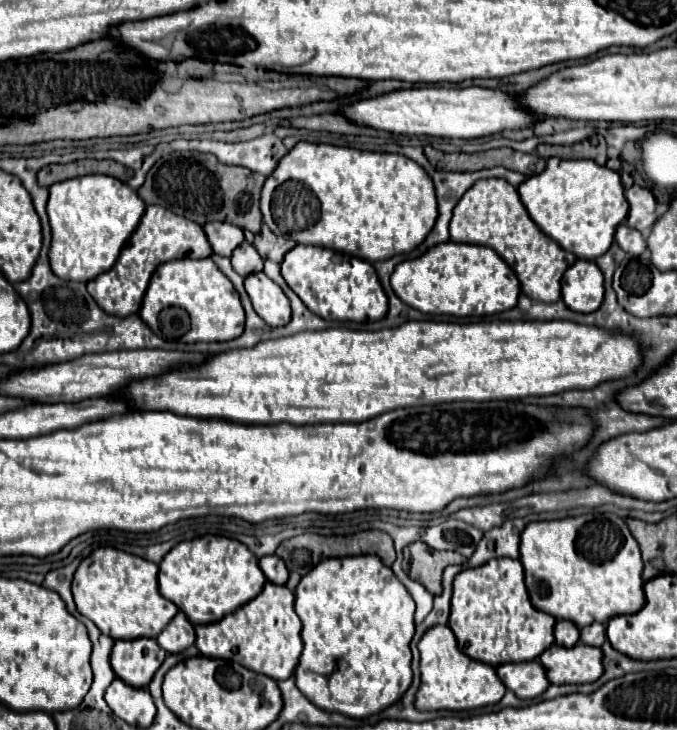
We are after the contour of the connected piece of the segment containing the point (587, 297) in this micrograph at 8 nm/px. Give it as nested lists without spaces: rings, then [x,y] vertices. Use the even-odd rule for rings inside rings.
[[[578,259],[562,279],[562,301],[578,313],[592,313],[602,305],[604,275],[594,261]]]

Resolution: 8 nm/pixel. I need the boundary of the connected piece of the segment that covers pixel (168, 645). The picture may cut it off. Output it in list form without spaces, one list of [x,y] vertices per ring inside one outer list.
[[[178,613],[168,625],[166,629],[158,635],[158,645],[162,645],[162,649],[166,649],[168,653],[180,653],[186,647],[194,645],[196,641],[196,633],[192,623],[188,621],[188,617],[184,613]]]

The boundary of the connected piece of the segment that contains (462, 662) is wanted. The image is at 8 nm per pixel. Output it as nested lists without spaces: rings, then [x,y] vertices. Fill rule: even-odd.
[[[434,625],[430,627],[424,637],[418,643],[420,649],[420,673],[422,673],[422,685],[416,693],[416,709],[420,711],[464,711],[474,707],[484,707],[490,703],[498,703],[506,687],[498,679],[494,665],[470,659],[456,647],[456,637],[448,629],[448,625]]]

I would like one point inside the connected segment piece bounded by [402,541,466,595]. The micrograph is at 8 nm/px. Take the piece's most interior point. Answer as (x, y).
(420, 562)

